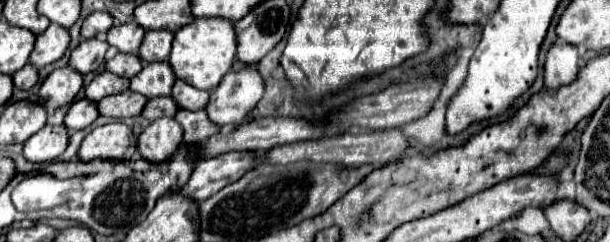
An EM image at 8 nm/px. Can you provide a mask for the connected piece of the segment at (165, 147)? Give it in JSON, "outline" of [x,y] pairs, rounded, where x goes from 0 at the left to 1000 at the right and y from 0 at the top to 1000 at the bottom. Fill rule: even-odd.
{"outline":[[[285,492],[246,508],[226,566],[226,632],[246,674],[266,674],[282,649],[298,591],[298,525]]]}

